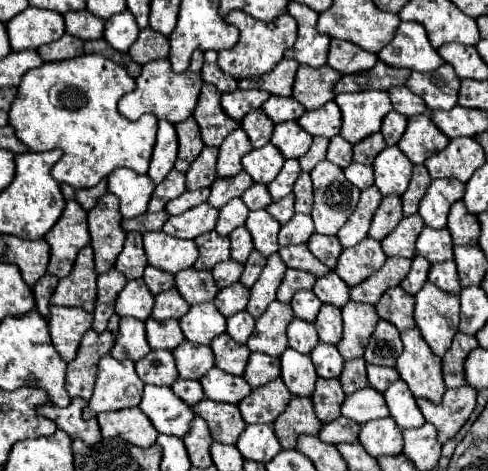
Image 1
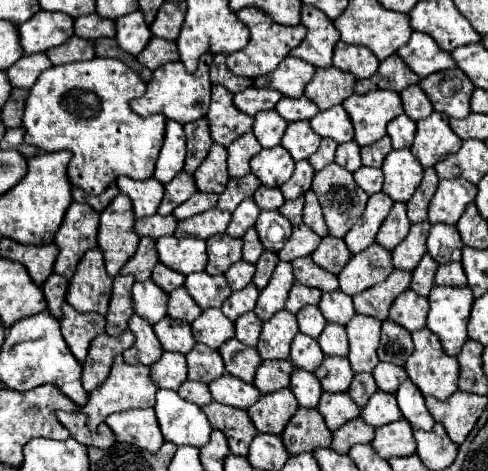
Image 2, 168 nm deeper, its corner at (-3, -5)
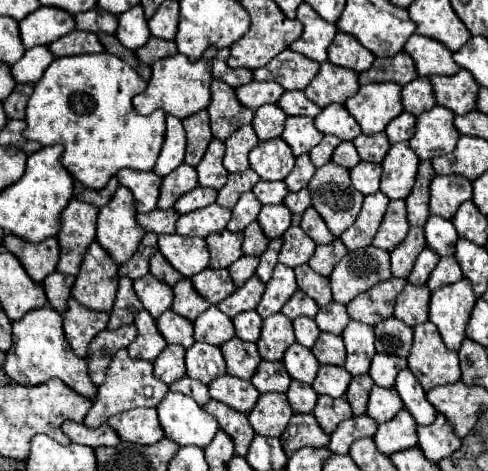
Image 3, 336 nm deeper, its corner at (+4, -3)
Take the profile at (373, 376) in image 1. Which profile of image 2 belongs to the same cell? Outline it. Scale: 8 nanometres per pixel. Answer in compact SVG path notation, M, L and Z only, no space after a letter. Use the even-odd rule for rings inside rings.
M379 362L373 370L373 376L375 376L375 382L377 382L379 390L395 394L399 384L407 378L407 372L405 372L405 368L395 366L391 362Z

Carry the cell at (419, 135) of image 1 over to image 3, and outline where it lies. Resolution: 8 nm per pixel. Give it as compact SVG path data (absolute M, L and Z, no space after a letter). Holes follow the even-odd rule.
M434 106L418 116L416 134L412 136L410 146L420 160L432 160L452 152L458 138L460 132L454 126L454 112L444 106Z

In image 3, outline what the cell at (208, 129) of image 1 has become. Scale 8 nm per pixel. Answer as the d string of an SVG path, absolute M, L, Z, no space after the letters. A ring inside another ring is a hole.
M212 80L212 102L208 106L212 134L218 140L226 140L234 130L244 124L250 124L254 118L254 110L244 108L232 86L220 80Z

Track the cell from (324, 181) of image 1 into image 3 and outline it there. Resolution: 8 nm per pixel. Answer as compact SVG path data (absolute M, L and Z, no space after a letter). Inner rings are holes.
M334 162L316 170L308 190L312 194L312 206L336 238L350 228L360 214L364 194L352 186L350 172Z

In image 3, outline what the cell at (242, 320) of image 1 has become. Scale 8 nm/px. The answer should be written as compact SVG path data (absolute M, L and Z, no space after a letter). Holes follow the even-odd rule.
M248 310L244 314L238 314L234 318L234 328L236 336L240 336L246 342L256 342L260 338L260 328L262 328L262 318L256 310Z

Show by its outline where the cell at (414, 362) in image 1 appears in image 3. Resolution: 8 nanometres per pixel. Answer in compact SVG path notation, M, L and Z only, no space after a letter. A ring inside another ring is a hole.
M422 322L414 328L414 346L408 356L408 368L426 392L460 380L458 352L444 346L442 336L432 322Z

